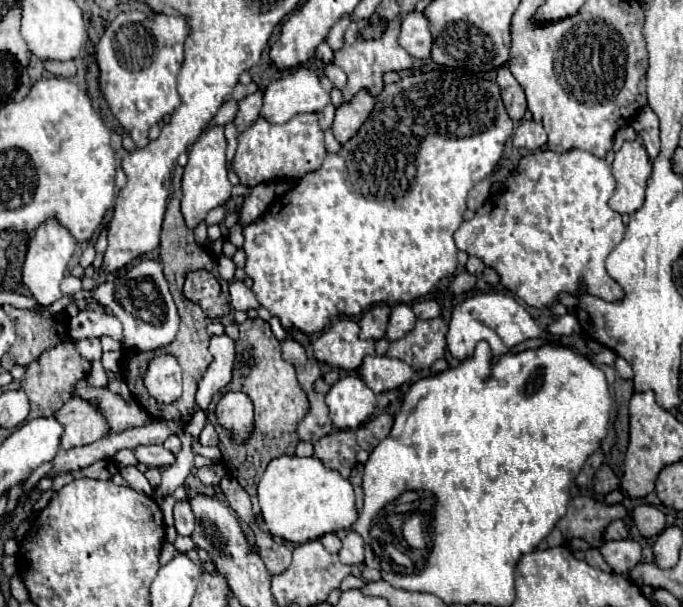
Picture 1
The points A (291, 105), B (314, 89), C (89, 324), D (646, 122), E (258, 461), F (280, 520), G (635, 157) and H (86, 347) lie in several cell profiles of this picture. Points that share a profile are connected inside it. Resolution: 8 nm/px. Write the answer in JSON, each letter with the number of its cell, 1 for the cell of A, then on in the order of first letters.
{"A":1,"B":1,"C":2,"D":3,"E":4,"F":5,"G":6,"H":7}

